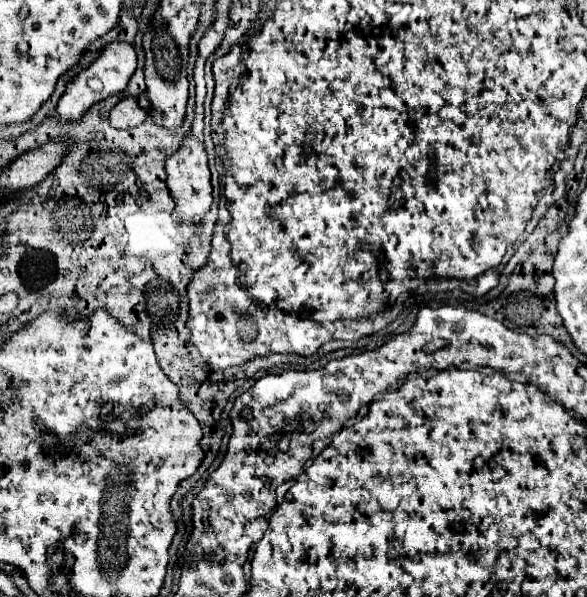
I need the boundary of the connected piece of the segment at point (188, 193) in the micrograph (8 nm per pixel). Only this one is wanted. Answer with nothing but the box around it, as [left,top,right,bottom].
[166,102,212,220]

